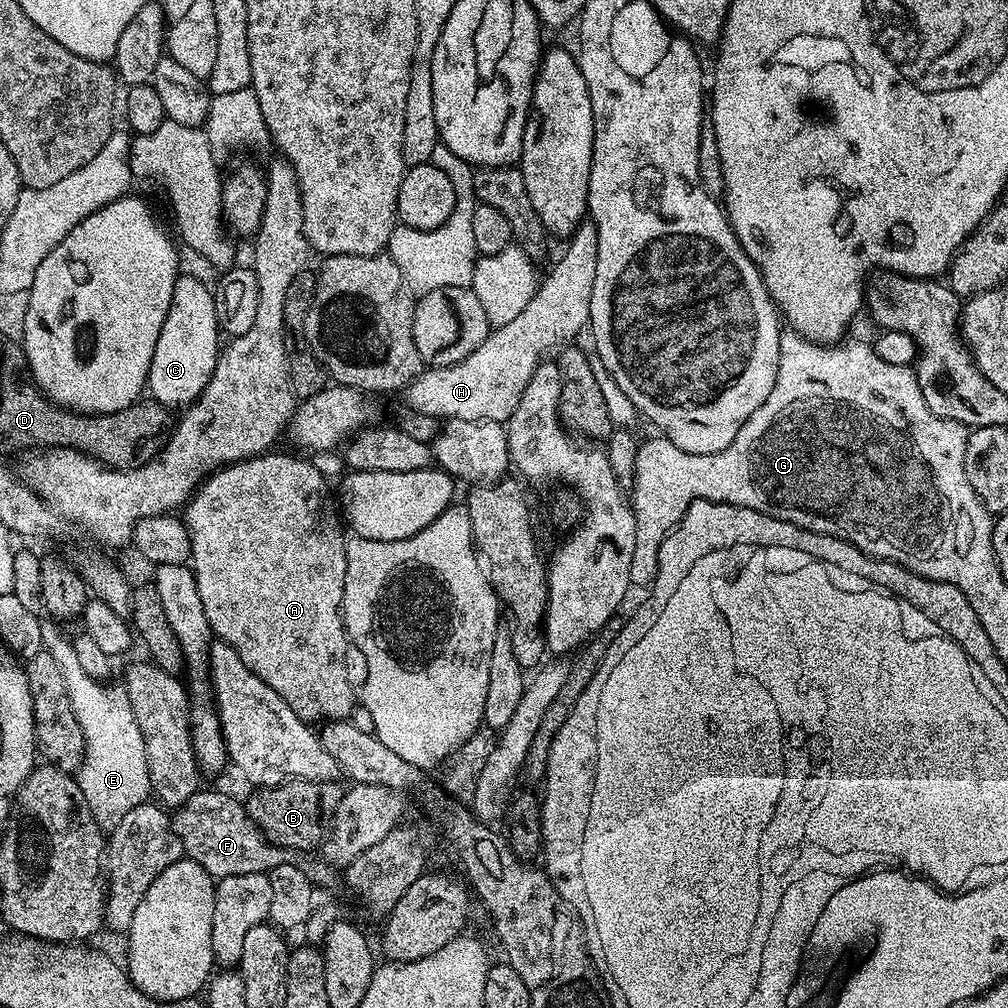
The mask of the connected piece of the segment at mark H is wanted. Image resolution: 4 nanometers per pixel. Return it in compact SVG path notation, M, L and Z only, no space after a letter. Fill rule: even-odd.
M585 218L572 234L568 248L553 266L546 278L542 278L531 300L520 315L509 324L495 327L474 351L460 362L448 366L427 367L405 389L404 395L413 412L433 416L437 420L458 419L464 421L498 421L505 423L516 412L526 384L543 360L557 355L571 343L580 330L589 325L590 299L594 292L598 268L598 230L591 218Z

